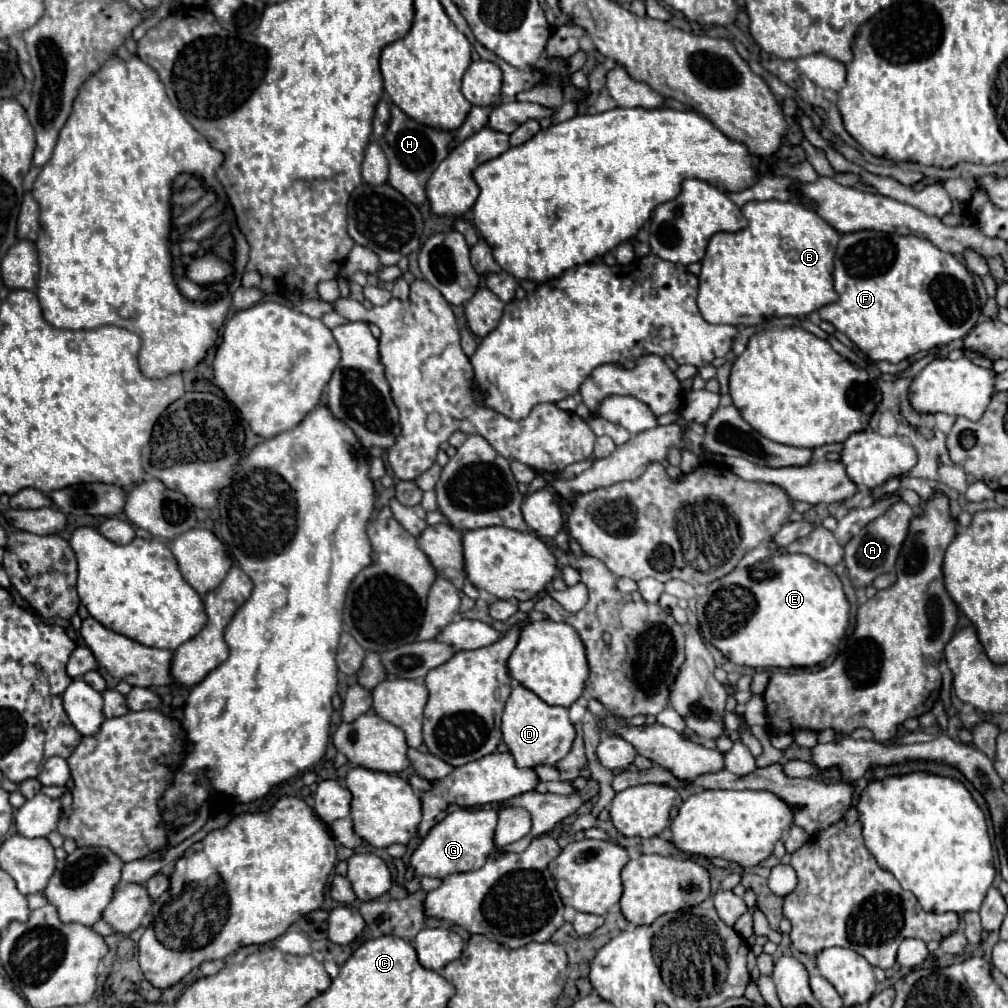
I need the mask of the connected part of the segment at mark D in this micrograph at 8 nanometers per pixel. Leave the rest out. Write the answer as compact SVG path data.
M517 684L503 710L501 732L502 741L509 746L517 766L535 768L539 764L557 764L567 756L575 740L575 728L569 720L569 710L563 706L549 706L537 694Z

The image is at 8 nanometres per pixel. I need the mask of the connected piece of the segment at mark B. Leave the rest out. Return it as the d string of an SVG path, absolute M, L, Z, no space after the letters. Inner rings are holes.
M747 202L741 210L749 226L741 232L717 232L709 240L707 254L701 260L697 306L707 322L757 326L769 316L807 316L829 302L837 302L837 292L833 290L833 254L837 252L841 234L833 226L813 208L801 206L801 202Z

